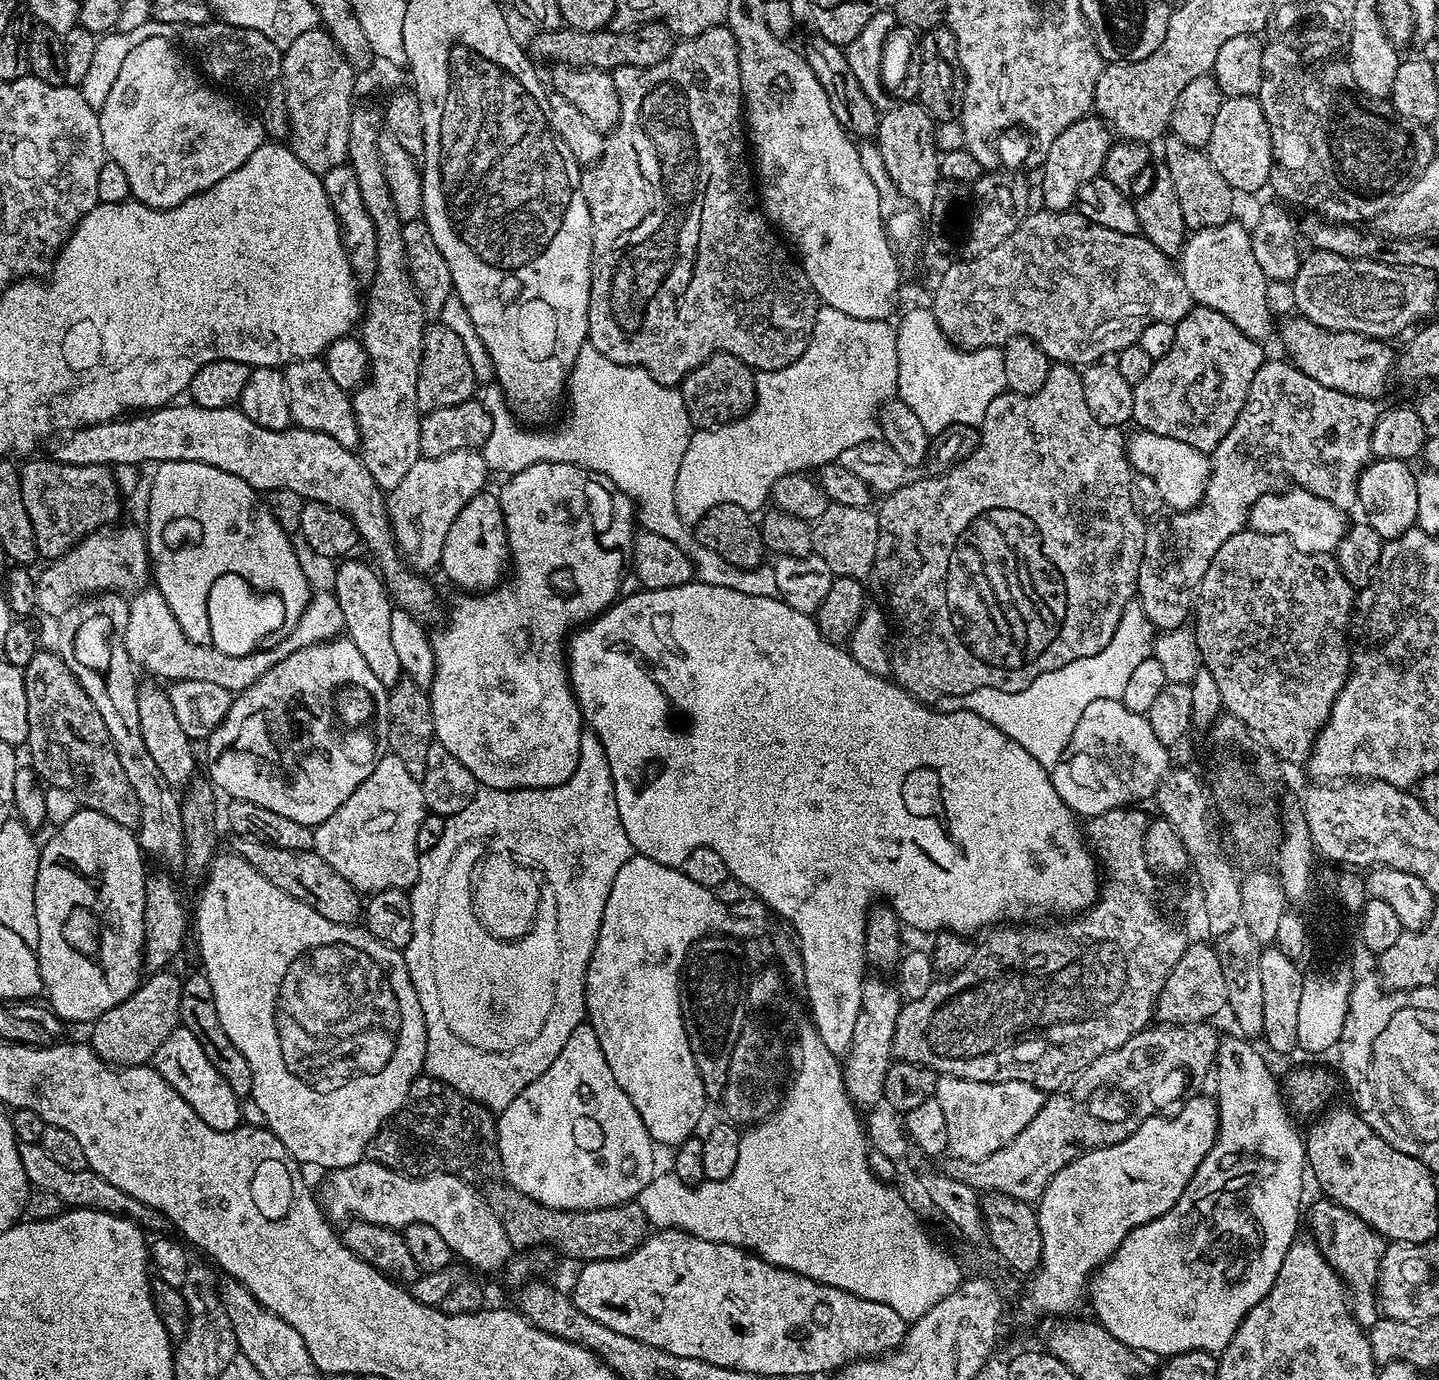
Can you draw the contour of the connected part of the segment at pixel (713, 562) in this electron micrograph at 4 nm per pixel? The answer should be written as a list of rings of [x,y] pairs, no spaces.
[[[585,342],[568,376],[566,404],[567,400],[568,417],[557,428],[529,430],[518,423],[512,409],[504,401],[504,393],[499,384],[493,382],[483,385],[482,403],[490,414],[490,438],[486,438],[482,449],[486,466],[493,473],[504,472],[505,477],[526,470],[526,466],[534,466],[542,462],[573,464],[602,474],[613,480],[618,490],[622,490],[631,498],[635,519],[643,531],[662,534],[662,538],[670,538],[670,542],[677,544],[691,558],[694,576],[699,583],[726,586],[730,590],[738,590],[738,594],[776,596],[774,570],[771,566],[739,568],[726,562],[726,558],[718,558],[714,550],[706,550],[694,539],[689,525],[684,524],[678,514],[674,502],[674,486],[678,482],[678,466],[682,466],[682,458],[686,455],[686,446],[692,437],[694,425],[689,414],[686,413],[685,400],[677,387],[654,381],[649,372],[640,367],[616,364],[604,354],[599,354],[592,344]]]

